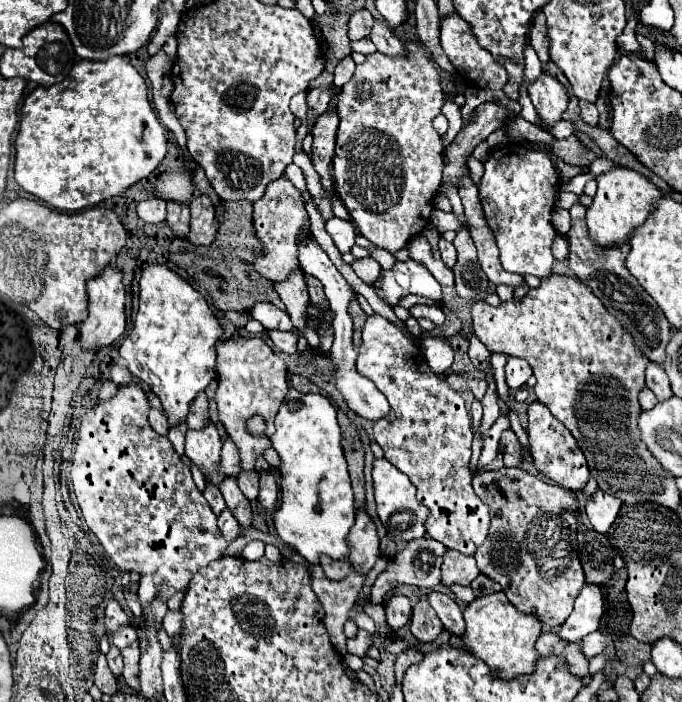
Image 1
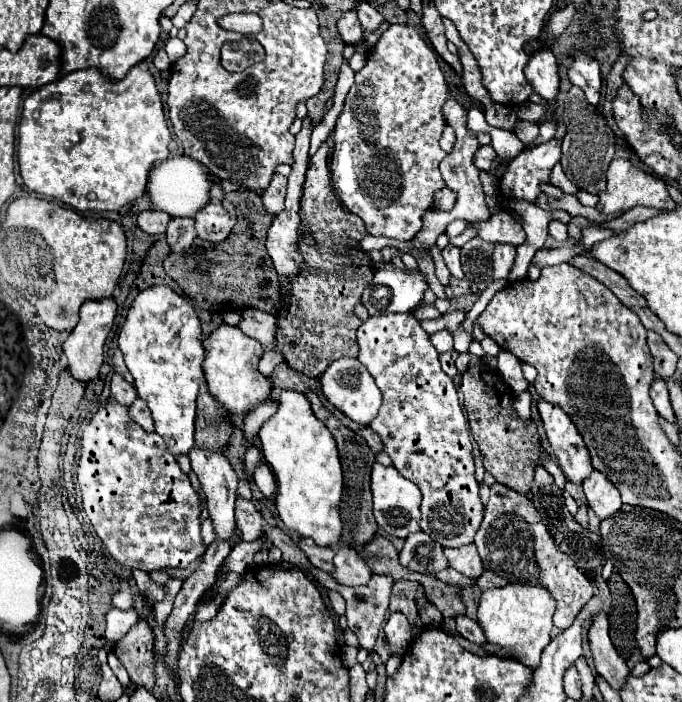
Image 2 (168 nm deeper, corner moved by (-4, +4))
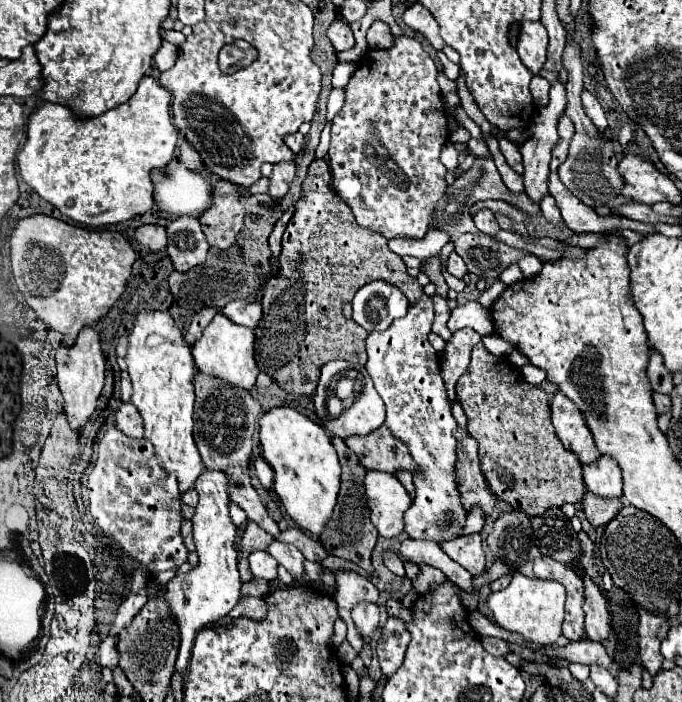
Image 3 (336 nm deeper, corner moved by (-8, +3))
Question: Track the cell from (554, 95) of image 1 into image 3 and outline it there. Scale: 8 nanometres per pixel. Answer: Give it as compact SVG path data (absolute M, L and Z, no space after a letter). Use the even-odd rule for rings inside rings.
M522 21L516 51L522 63L538 75L546 61L546 47L548 47L548 33L540 21Z

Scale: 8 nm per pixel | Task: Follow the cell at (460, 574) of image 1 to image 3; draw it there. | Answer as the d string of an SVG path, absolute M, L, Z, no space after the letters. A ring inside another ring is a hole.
M478 533L462 535L452 541L444 541L440 543L440 547L452 561L468 569L472 575L480 575L486 569L486 555L484 555L482 539Z

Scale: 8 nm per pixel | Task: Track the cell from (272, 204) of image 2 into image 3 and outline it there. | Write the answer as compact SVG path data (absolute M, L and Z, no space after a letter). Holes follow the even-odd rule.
M284 161L284 163L276 163L274 171L270 175L270 195L274 199L282 199L288 193L288 187L292 183L296 175L294 169L294 161Z

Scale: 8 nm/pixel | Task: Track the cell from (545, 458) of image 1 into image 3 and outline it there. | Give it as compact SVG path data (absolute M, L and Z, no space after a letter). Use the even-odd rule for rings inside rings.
M556 391L550 401L550 409L552 409L552 425L562 445L572 453L576 453L582 465L596 461L600 457L600 451L578 407L564 393Z

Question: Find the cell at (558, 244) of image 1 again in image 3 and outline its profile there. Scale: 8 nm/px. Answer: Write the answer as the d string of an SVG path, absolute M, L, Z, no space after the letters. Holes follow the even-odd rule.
M544 195L544 197L542 197L540 209L542 209L544 217L546 217L550 223L560 223L560 221L562 221L562 215L560 215L560 211L558 211L552 195Z

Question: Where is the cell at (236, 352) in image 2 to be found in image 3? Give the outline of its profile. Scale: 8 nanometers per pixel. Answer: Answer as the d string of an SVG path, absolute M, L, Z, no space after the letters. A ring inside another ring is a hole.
M216 313L210 325L202 331L200 339L194 341L192 357L194 357L196 367L208 375L228 379L228 383L236 383L248 391L256 383L258 367L254 361L254 331L248 327L236 325L224 313Z

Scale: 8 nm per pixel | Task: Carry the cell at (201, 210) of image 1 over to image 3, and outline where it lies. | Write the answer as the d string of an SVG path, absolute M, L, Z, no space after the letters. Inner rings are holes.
M218 179L212 189L212 205L200 217L208 243L218 249L230 249L244 225L244 217L238 185Z

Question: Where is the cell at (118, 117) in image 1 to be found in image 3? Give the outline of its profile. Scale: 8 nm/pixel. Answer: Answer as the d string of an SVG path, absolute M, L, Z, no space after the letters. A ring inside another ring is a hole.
M142 77L132 99L92 119L78 119L72 117L72 111L64 105L44 103L30 115L26 143L18 153L22 179L60 213L86 227L100 229L106 225L128 221L136 215L144 215L154 205L150 171L164 171L164 167L174 157L178 133L170 121L170 99L172 97L168 95L168 91L160 87L152 77Z

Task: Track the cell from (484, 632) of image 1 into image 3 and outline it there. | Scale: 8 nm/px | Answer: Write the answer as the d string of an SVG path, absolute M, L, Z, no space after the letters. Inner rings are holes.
M514 573L512 581L506 589L492 593L488 597L488 607L494 613L494 619L500 627L520 633L524 639L550 647L562 635L562 621L564 621L564 601L566 591L556 581L538 581L524 577L522 573Z

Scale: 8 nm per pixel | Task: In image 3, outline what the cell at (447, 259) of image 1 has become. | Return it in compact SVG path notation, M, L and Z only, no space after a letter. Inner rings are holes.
M454 251L450 253L450 259L448 259L448 273L450 275L454 275L454 277L458 277L458 279L462 279L464 277L464 273L466 273L466 263L460 259L460 255L456 255Z

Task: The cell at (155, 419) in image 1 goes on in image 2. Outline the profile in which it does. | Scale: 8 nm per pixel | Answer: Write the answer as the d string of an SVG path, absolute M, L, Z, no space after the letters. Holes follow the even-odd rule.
M136 398L136 400L132 402L130 410L132 410L132 418L136 418L136 422L138 422L144 430L152 432L152 428L154 428L154 420L152 420L152 412L150 412L148 406L144 404L144 400L142 400L142 398Z

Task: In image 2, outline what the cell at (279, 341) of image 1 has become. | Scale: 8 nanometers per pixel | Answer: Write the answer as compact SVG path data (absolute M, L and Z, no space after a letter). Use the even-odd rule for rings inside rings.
M254 308L244 310L244 320L240 322L240 330L252 336L254 340L258 340L266 350L272 350L276 344L272 340L276 340L278 326L276 326L276 318L268 312L254 310Z

